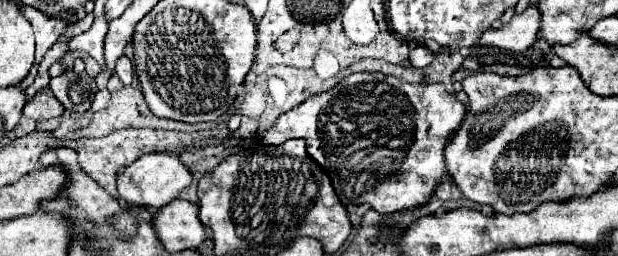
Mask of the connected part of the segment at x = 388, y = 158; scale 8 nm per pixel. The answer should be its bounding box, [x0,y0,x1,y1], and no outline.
[258,73,466,213]

